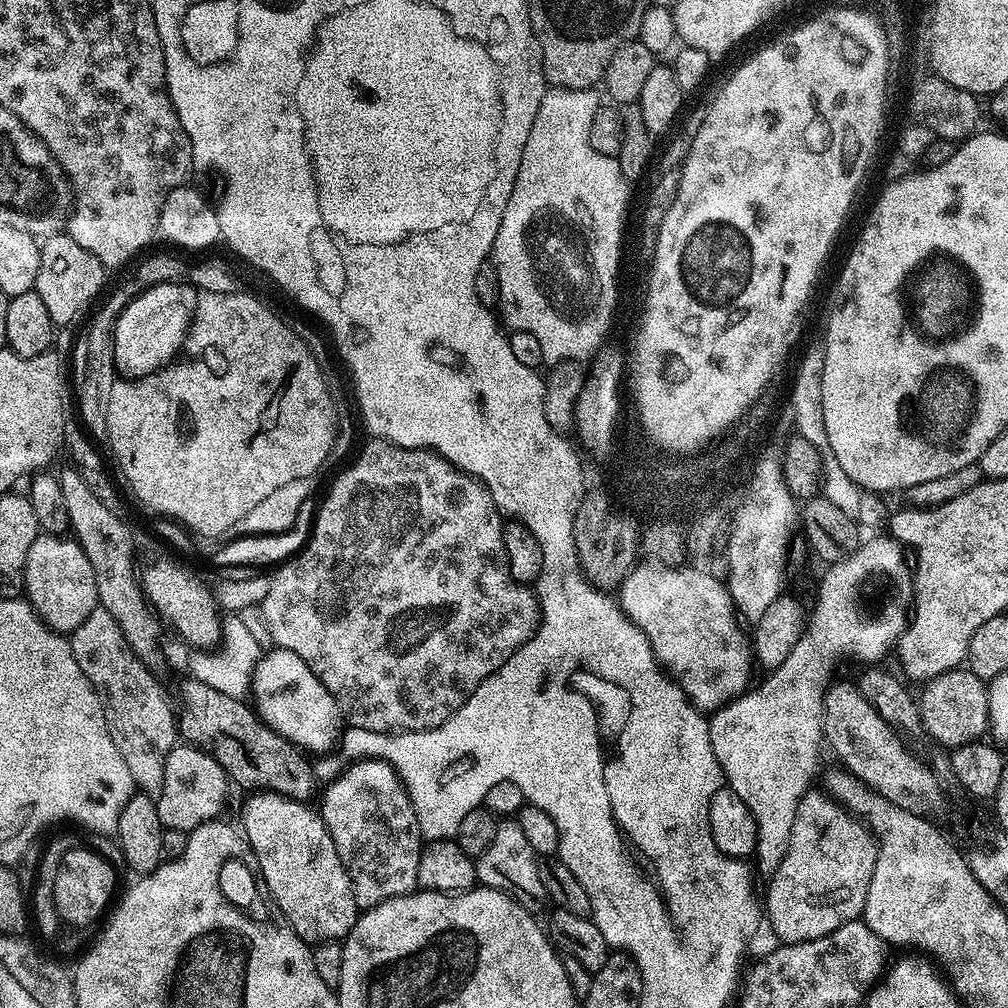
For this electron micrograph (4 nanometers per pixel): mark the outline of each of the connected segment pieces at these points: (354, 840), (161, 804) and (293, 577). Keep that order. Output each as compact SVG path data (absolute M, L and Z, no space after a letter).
M365 758L357 760L347 765L348 769L329 786L324 792L324 801L318 804L320 817L324 820L326 830L330 834L330 838L334 838L334 846L338 850L338 858L342 858L342 866L346 866L348 877L352 883L354 890L354 898L356 899L357 909L367 910L378 906L382 902L386 902L390 898L398 898L399 896L407 896L409 892L417 891L418 888L418 862L420 861L420 850L422 847L422 837L420 835L420 827L418 826L418 814L412 805L412 799L409 796L407 787L400 773L387 764L384 760L373 760Z
M177 746L170 750L164 763L162 790L155 797L158 818L165 828L192 832L198 826L217 819L228 800L230 781L211 753L200 748Z
M379 438L371 441L364 448L364 453L337 478L332 484L332 489L328 492L324 504L319 505L315 514L315 521L311 527L311 535L307 539L307 543L294 556L285 560L271 573L272 582L270 591L266 594L266 598L258 605L260 612L264 616L266 626L272 635L272 644L278 648L285 648L294 654L298 654L298 658L302 658L302 662L306 662L306 666L310 666L310 670L314 670L314 674L322 682L322 686L326 686L326 690L330 690L330 694L338 702L340 713L344 716L345 721L353 728L361 728L362 730L370 730L371 732L421 732L422 730L430 730L442 726L442 722L446 722L446 718L459 710L466 702L468 695L475 690L487 676L494 674L494 670L498 670L498 666L502 666L502 662L506 662L506 658L510 658L510 654L514 654L519 650L531 636L536 635L536 629L540 627L540 602L539 599L529 585L520 584L510 574L510 566L506 558L506 550L504 549L504 524L502 523L502 513L497 508L494 498L488 493L488 487L481 484L479 480L468 476L465 472L460 471L448 460L436 455L430 450L419 450L416 448L399 448L396 444L390 444L386 440Z

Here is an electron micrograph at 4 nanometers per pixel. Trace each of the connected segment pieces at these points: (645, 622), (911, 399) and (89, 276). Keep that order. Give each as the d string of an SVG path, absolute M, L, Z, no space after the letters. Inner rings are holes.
M648 558L643 562L637 563L633 567L629 576L618 585L618 603L625 616L630 617L634 622L634 626L638 626L638 630L642 630L642 634L646 634L646 638L650 642L650 646L654 650L657 660L666 669L669 676L680 685L688 699L701 710L715 710L727 704L729 700L733 700L735 696L739 696L741 692L749 687L748 671L754 668L753 649L750 647L749 637L742 636L738 629L736 629L736 622L738 623L738 614L733 607L732 598L728 593L725 581L718 575L711 576L708 572L703 572L700 568L671 568L668 562L661 562L655 558Z
M939 364L936 370L920 376L916 392L900 396L900 424L904 424L908 436L916 436L924 444L924 452L956 452L956 448L964 448L964 436L972 432L976 416L980 416L980 384L964 364ZM936 408L940 411L937 416ZM936 420L940 423L937 428Z
M67 234L47 237L40 246L38 278L35 291L42 298L53 325L72 324L92 304L92 299L104 288L106 269L90 250L78 246Z

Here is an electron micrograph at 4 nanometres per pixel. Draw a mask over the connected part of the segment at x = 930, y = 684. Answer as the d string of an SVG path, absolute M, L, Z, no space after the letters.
M967 667L951 668L946 674L927 681L923 685L924 693L919 693L920 717L924 723L924 732L932 735L948 750L974 744L981 739L983 732L990 728L988 720L988 684L978 679Z

